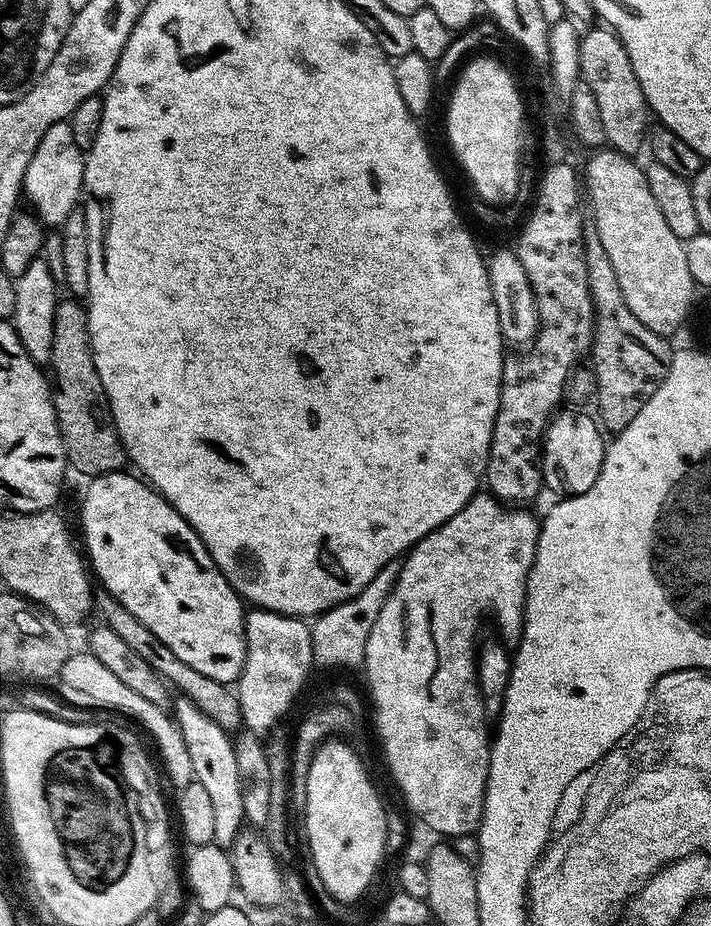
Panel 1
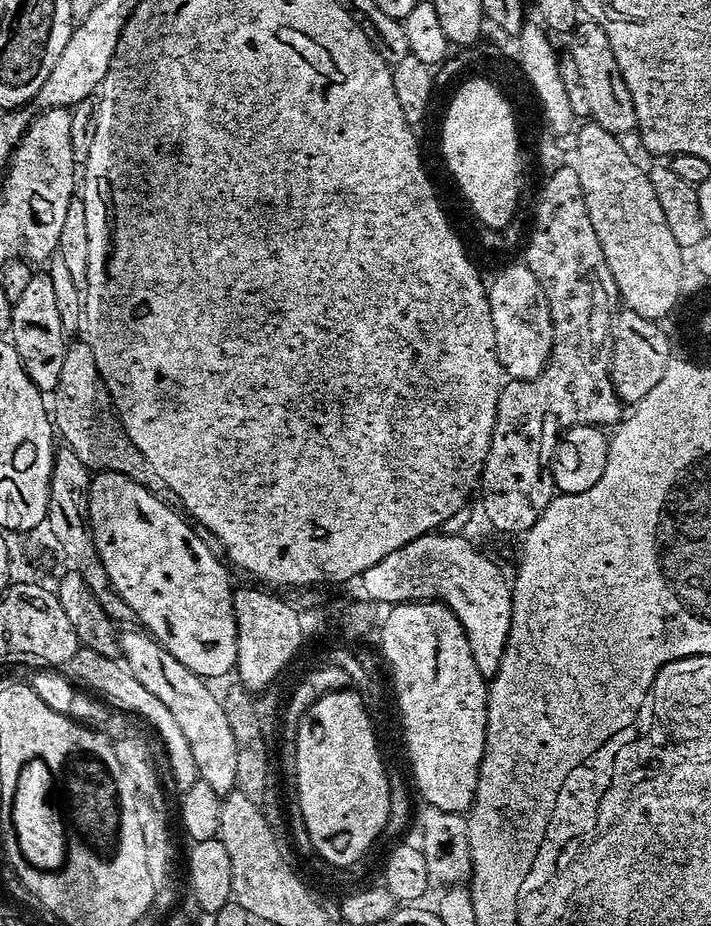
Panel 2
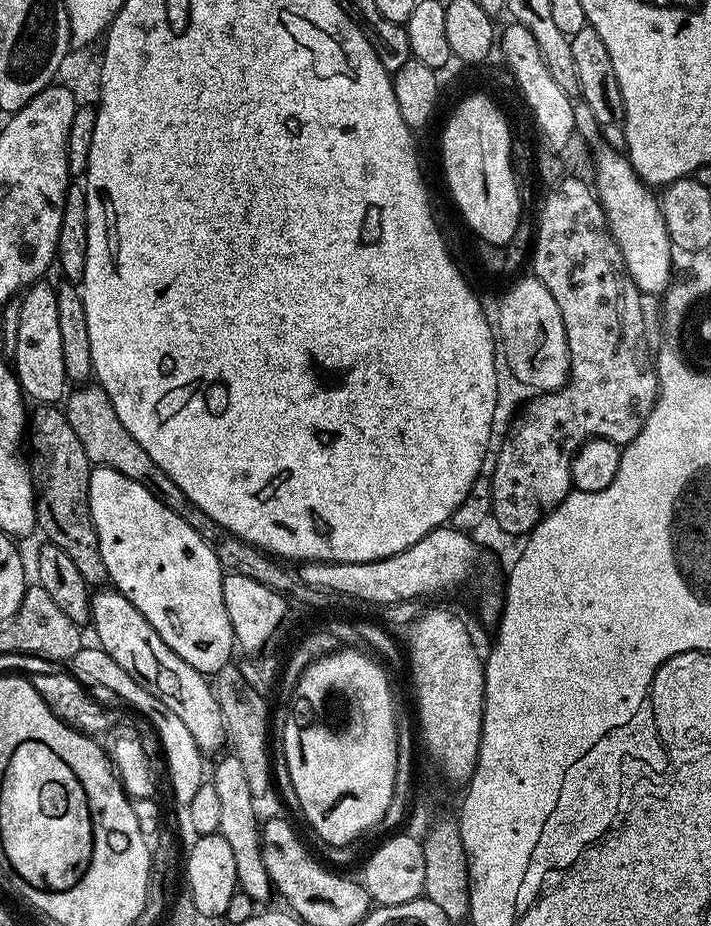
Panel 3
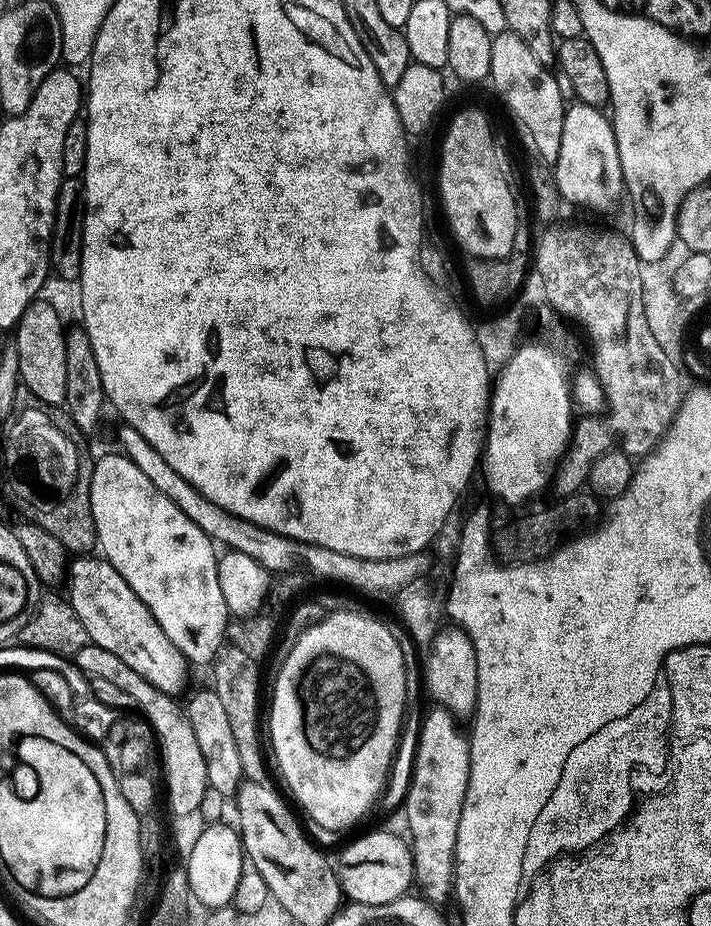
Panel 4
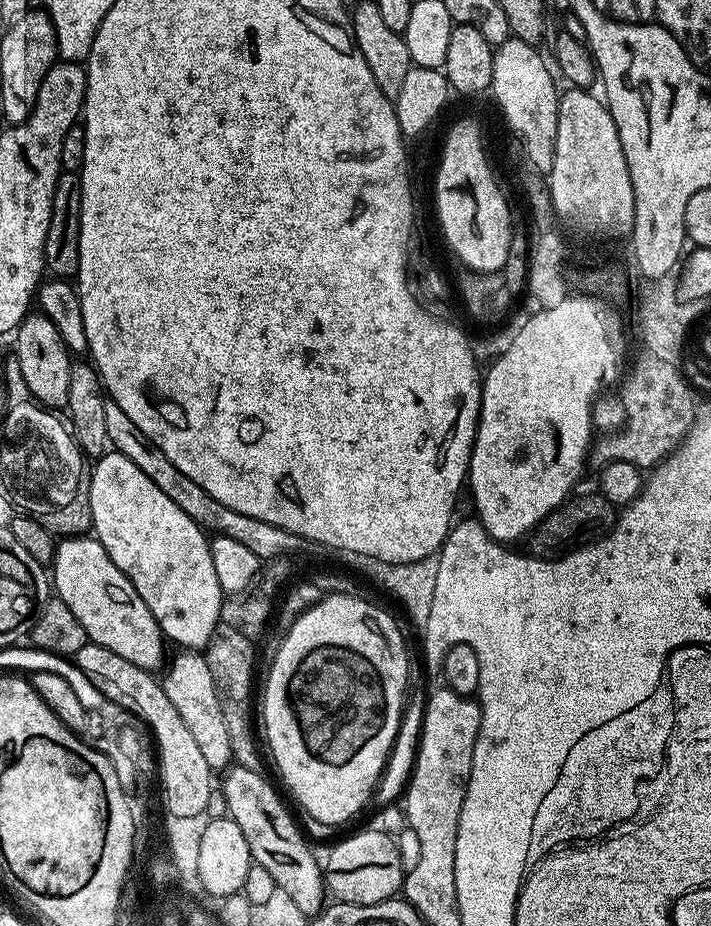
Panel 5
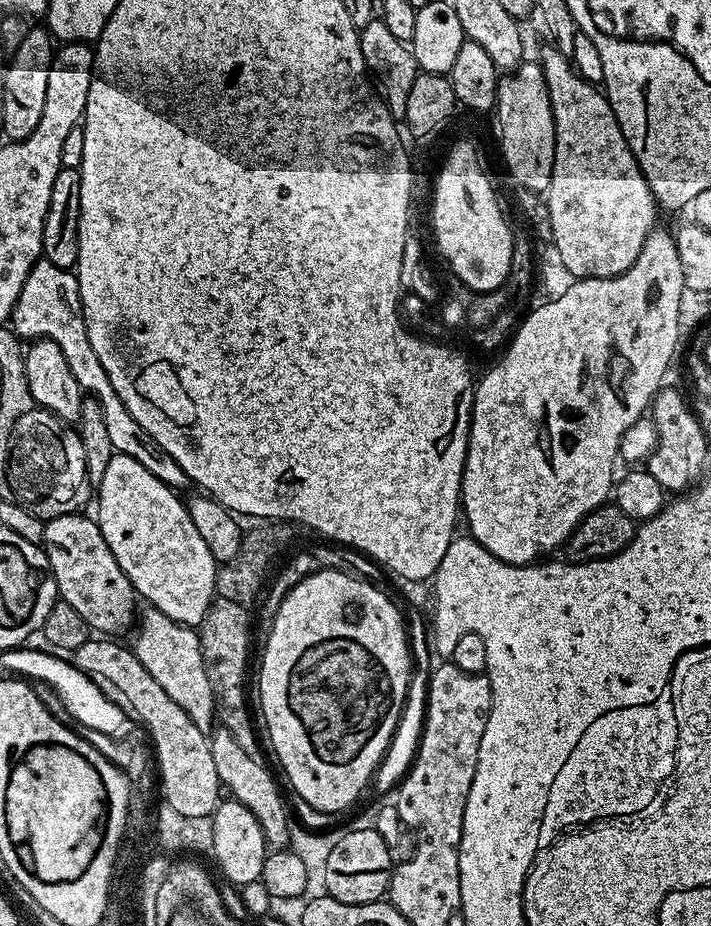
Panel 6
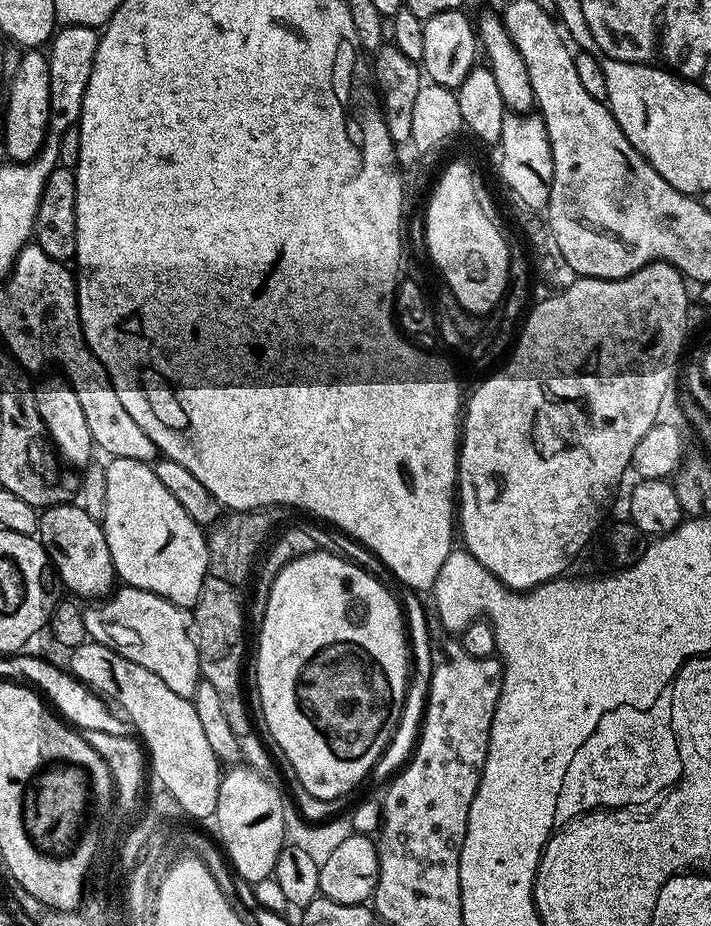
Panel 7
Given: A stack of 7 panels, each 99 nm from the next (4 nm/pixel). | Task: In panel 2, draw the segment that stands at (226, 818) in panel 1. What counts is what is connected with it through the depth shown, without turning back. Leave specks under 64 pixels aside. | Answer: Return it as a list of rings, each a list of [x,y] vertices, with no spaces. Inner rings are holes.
[[[136,630],[120,632],[120,656],[124,663],[128,665],[129,670],[134,674],[134,678],[138,678],[138,682],[142,682],[142,686],[146,686],[146,690],[150,690],[150,694],[156,695],[166,705],[166,710],[170,710],[170,714],[174,714],[174,722],[178,722],[186,742],[190,742],[190,754],[194,754],[197,777],[204,780],[206,786],[211,786],[220,797],[227,796],[236,788],[238,746],[234,746],[234,734],[230,730],[230,722],[226,722],[226,710],[221,697],[215,696],[204,685],[207,684],[205,677],[195,676],[189,668],[182,666],[182,662],[178,662],[178,658],[174,658],[174,654],[167,652],[147,631],[132,631]]]

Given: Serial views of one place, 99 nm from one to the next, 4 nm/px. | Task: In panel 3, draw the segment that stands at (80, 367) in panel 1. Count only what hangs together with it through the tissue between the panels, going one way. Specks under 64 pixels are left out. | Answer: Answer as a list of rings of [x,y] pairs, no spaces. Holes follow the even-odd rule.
[[[88,382],[77,387],[75,391],[73,396],[71,393],[67,397],[66,411],[74,434],[78,434],[82,446],[86,449],[88,461],[97,468],[118,470],[118,474],[126,474],[126,478],[146,486],[146,490],[150,490],[150,494],[154,494],[154,498],[158,498],[158,502],[162,502],[167,508],[174,510],[174,514],[178,514],[184,520],[188,517],[188,512],[193,513],[196,507],[189,502],[186,494],[182,494],[182,490],[178,490],[178,486],[166,474],[166,470],[162,470],[162,466],[158,466],[158,462],[154,462],[150,458],[150,454],[146,454],[146,450],[142,450],[142,446],[138,446],[138,442],[130,434],[130,430],[126,430],[126,426],[122,426],[118,414],[114,414],[114,402],[110,402],[106,390],[100,387],[99,383]]]

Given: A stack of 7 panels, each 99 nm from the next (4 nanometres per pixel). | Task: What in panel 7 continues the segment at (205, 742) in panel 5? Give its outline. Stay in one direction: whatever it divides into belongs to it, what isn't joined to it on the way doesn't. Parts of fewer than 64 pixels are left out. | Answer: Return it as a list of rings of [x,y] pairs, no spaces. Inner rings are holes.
[[[127,586],[117,587],[111,594],[89,604],[92,605],[84,608],[84,621],[91,643],[104,644],[122,654],[122,658],[146,666],[146,670],[158,674],[174,694],[192,697],[202,677],[193,635],[194,616],[189,609],[180,608],[150,590]]]

